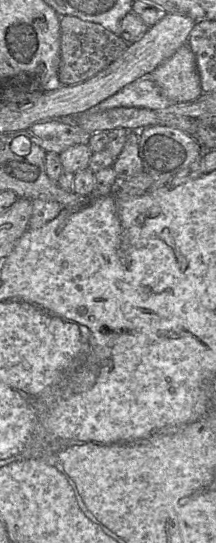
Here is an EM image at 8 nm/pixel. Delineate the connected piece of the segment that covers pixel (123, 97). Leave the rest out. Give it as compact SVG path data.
M150 75L143 76L127 84L114 95L88 109L89 113L101 112L119 107L164 109L172 104L162 95Z

